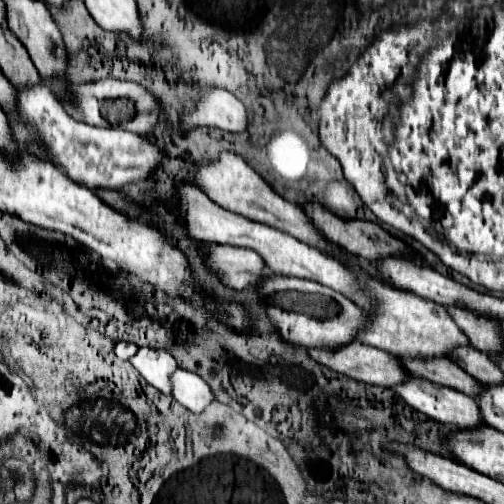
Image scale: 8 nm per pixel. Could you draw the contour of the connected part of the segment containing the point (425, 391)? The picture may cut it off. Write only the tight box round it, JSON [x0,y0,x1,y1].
[389,377,483,425]

